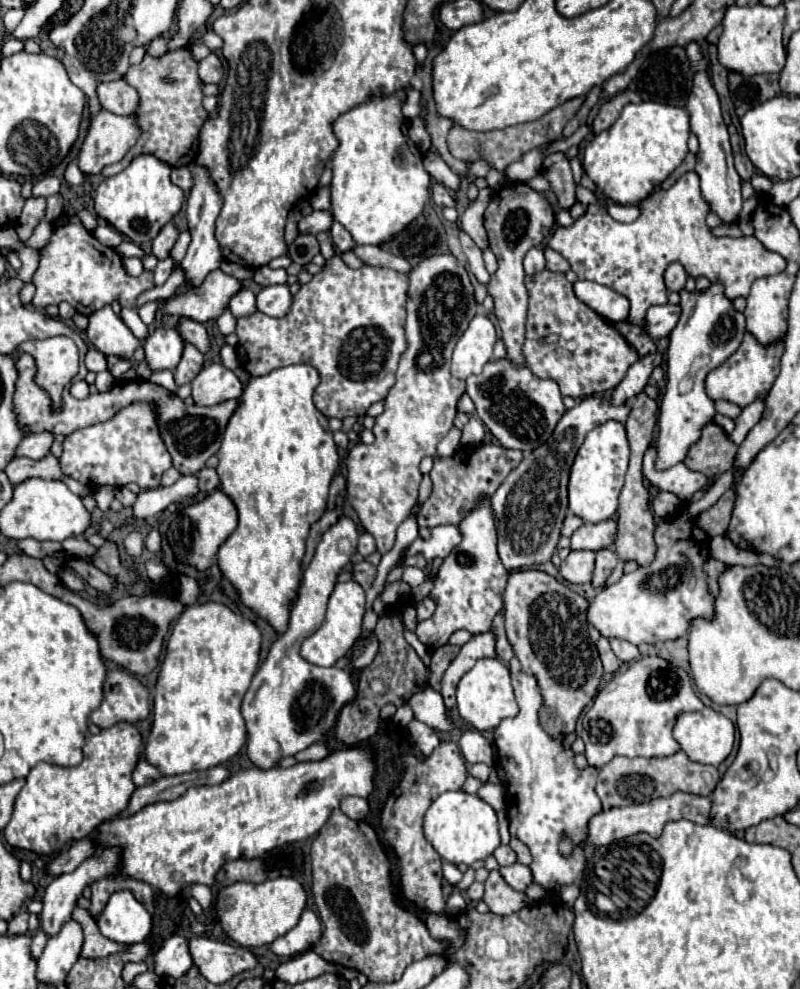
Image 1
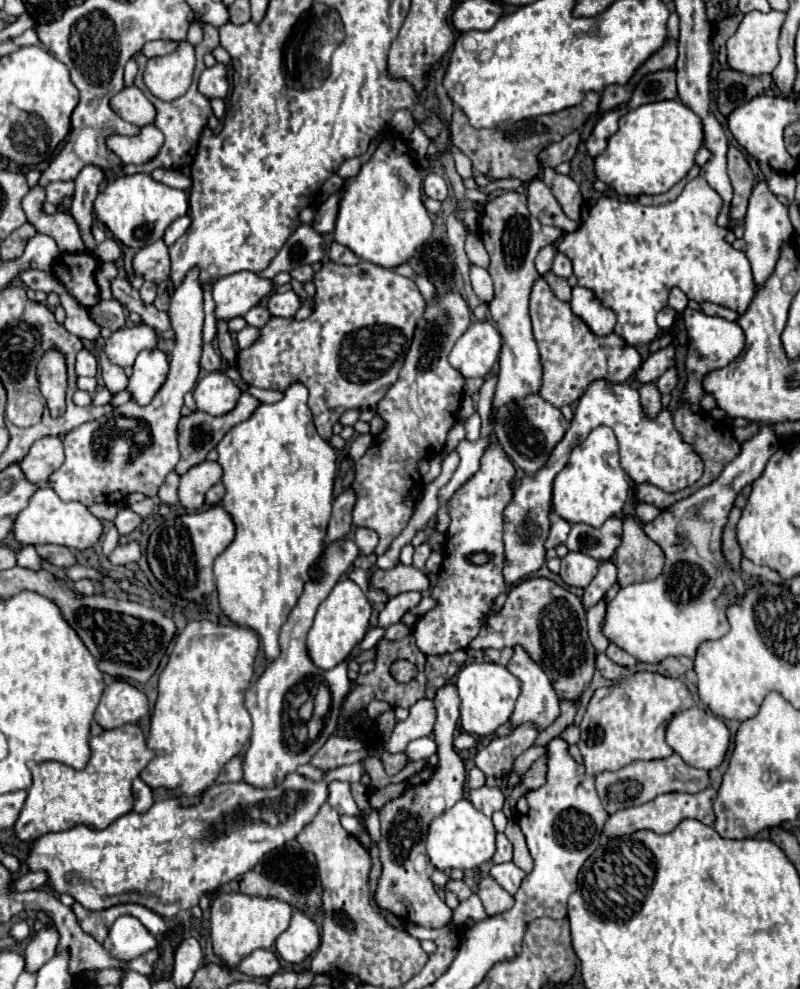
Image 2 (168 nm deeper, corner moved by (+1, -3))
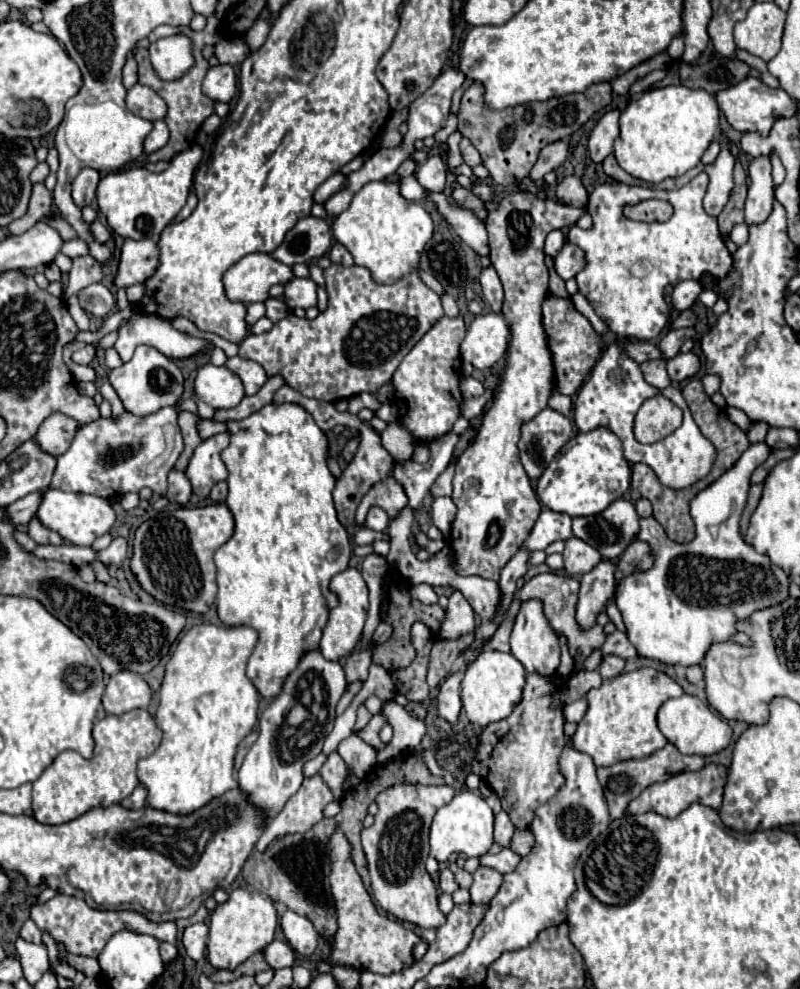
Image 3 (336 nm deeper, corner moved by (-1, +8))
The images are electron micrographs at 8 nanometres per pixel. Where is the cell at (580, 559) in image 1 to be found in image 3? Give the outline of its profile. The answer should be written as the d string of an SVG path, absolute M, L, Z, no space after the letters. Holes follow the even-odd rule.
M570 537L566 541L566 549L562 555L564 567L570 575L584 575L602 561L602 555L594 547L586 545L584 541L578 541L576 537Z

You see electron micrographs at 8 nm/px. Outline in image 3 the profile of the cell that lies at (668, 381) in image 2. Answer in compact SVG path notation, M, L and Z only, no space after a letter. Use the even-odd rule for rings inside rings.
M678 353L676 357L672 357L666 365L668 375L672 381L686 381L692 375L696 375L696 371L700 369L700 359L694 353Z

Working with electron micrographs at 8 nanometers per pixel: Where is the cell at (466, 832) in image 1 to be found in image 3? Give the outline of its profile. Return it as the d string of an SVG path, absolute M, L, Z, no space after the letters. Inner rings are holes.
M460 791L448 805L434 815L430 829L430 855L438 863L446 863L450 855L464 853L468 857L482 857L494 843L494 813L476 791Z

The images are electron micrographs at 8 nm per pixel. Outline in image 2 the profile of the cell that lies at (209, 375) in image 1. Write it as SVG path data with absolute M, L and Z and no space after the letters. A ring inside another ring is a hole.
M222 372L204 374L194 388L194 400L198 404L198 410L210 416L228 414L236 406L240 394L242 392L234 386L234 382Z

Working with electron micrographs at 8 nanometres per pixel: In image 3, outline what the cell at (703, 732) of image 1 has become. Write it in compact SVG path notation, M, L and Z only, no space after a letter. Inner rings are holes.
M682 695L678 699L666 701L658 711L658 727L664 733L664 737L672 745L676 745L678 751L684 755L714 755L726 749L732 739L730 725L718 713L714 713L708 703L700 701L694 695Z

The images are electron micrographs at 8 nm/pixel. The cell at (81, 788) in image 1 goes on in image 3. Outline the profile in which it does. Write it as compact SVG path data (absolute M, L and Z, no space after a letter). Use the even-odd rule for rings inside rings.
M134 709L134 711L122 713L122 715L108 715L106 719L94 723L94 743L96 743L96 747L94 747L92 759L84 759L76 751L62 751L44 769L44 773L34 781L34 789L32 789L34 819L38 823L46 823L46 825L60 825L60 823L68 823L68 821L80 817L82 813L86 813L94 807L110 807L114 803L120 803L138 785L136 763L142 757L152 755L158 749L160 739L162 739L162 731L156 727L152 715L146 709Z

